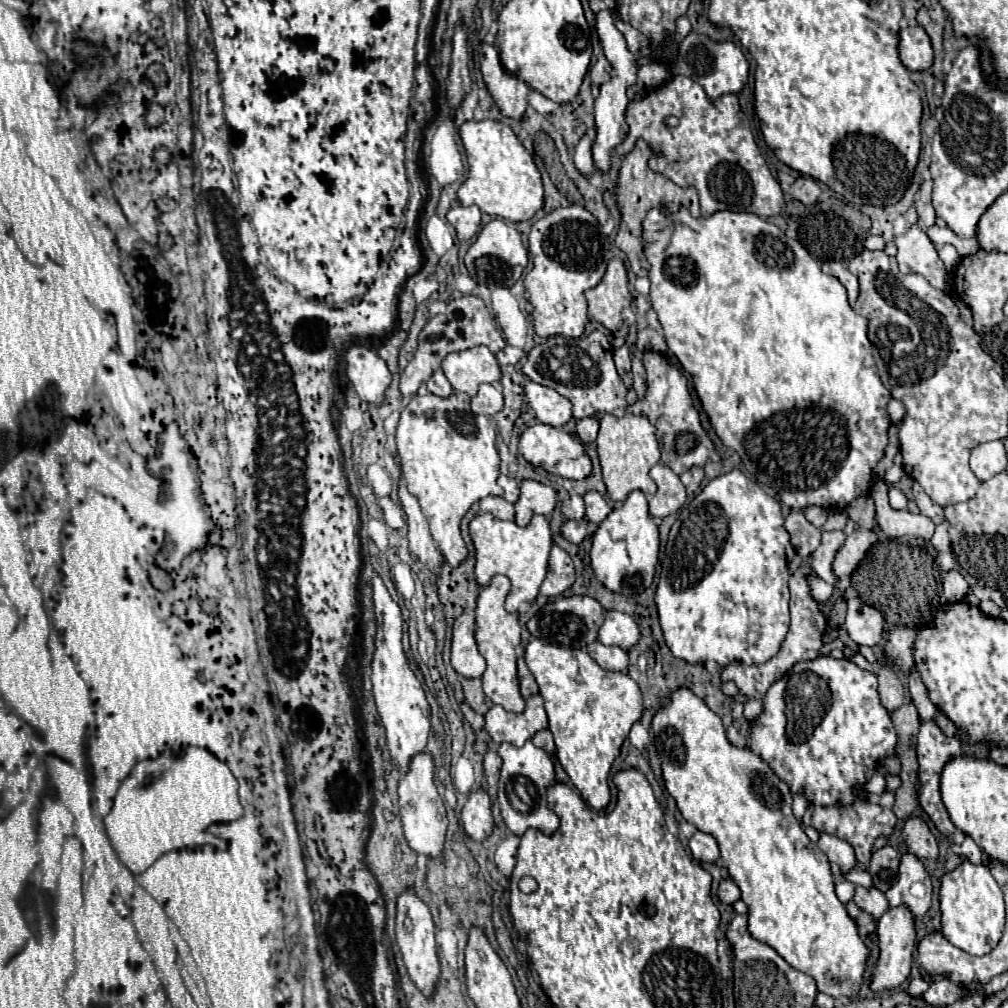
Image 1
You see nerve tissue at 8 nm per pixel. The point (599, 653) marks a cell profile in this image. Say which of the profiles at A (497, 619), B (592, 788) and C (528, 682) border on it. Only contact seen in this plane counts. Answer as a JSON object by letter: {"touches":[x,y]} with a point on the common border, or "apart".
{"A":"apart","B":{"touches":[601,666]},"C":"apart"}

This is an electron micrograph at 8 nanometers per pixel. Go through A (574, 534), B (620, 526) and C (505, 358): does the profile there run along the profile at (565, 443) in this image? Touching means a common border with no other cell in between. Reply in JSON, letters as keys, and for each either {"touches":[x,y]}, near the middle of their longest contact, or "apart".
{"A":"apart","B":"apart","C":"apart"}

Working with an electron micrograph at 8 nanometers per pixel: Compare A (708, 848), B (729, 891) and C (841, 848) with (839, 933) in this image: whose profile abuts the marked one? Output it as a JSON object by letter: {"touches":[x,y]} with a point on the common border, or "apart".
{"A":{"touches":[714,840]},"B":{"touches":[736,886]},"C":{"touches":[827,859]}}

